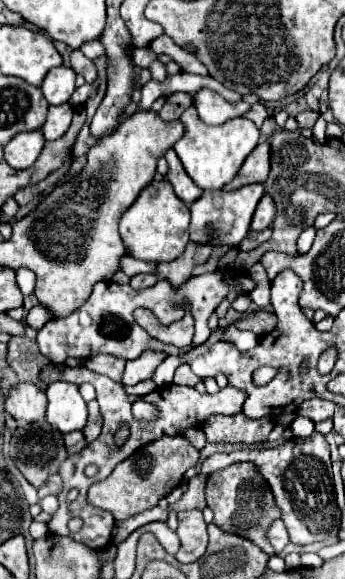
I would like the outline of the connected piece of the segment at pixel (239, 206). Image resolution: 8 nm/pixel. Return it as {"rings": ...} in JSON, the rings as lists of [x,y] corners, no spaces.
{"rings":[[[248,184],[242,186],[234,192],[224,192],[224,190],[204,190],[202,196],[192,202],[192,220],[190,220],[190,240],[200,242],[200,244],[230,244],[238,246],[242,238],[250,230],[252,214],[256,210],[256,204],[264,196],[264,186],[262,184]]]}

